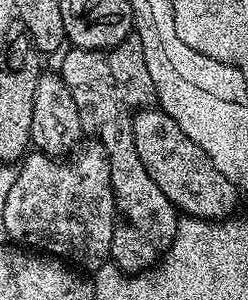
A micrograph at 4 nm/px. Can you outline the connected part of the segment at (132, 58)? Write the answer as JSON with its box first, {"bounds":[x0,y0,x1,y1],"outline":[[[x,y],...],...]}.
{"bounds":[59,34,179,274],"outline":[[[131,34],[114,48],[87,50],[70,47],[68,51],[60,57],[59,75],[67,90],[71,90],[71,98],[75,98],[82,129],[88,135],[90,132],[97,136],[93,138],[109,156],[117,211],[109,255],[112,263],[126,274],[144,272],[154,267],[173,245],[179,213],[170,193],[168,196],[157,185],[153,177],[156,175],[137,162],[139,154],[135,148],[133,117],[138,110],[148,109],[157,94],[151,70],[147,70],[147,61],[143,59],[143,41]]]}

